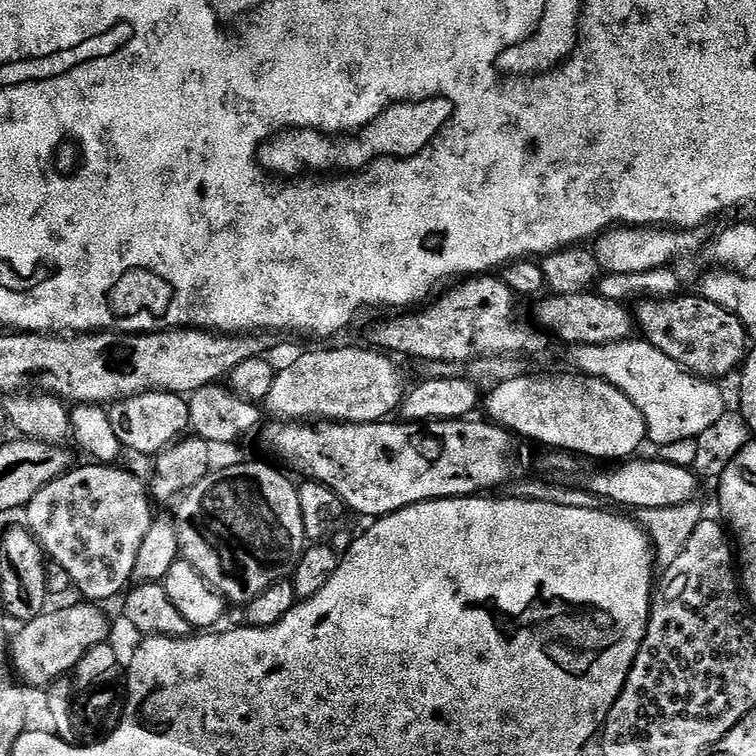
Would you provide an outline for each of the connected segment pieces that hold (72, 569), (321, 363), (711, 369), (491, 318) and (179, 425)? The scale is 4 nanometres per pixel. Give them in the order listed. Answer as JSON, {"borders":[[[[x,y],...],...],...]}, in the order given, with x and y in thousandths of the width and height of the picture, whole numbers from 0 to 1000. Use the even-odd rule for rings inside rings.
{"borders":[[[[116,611],[112,619],[97,618],[71,638],[62,640],[34,669],[36,697],[50,710],[67,745],[87,754],[95,767],[95,778],[106,782],[111,787],[107,790],[116,796],[148,794],[176,771],[177,743],[183,743],[188,717],[193,717],[204,692],[204,661],[198,655],[197,642],[192,636],[189,640],[177,626],[159,618],[126,611]]],[[[496,459],[487,460],[434,460],[430,466],[407,466],[403,471],[397,471],[388,479],[382,487],[370,487],[366,491],[362,503],[362,511],[357,511],[357,521],[352,530],[352,545],[356,552],[368,556],[385,556],[388,558],[422,558],[426,556],[438,556],[446,561],[501,561],[512,557],[517,545],[522,546],[533,534],[537,525],[537,512],[534,513],[534,497],[524,488],[524,481],[517,470],[499,463]]],[[[899,389],[893,394],[876,397],[853,394],[845,398],[839,407],[840,427],[845,435],[848,431],[852,437],[851,448],[858,450],[866,460],[876,463],[876,468],[892,474],[892,479],[897,479],[910,492],[917,492],[918,496],[933,499],[943,505],[956,504],[956,497],[966,496],[968,491],[972,493],[989,475],[992,440],[975,418],[966,415],[966,410],[955,410],[955,405],[939,399],[929,389],[905,390]]],[[[660,364],[620,365],[594,381],[598,382],[583,385],[583,392],[578,390],[565,405],[520,417],[520,423],[500,430],[492,439],[491,454],[513,468],[530,466],[577,481],[619,481],[644,471],[688,471],[692,466],[714,471],[724,463],[726,446],[688,419],[683,409],[685,393]]],[[[189,519],[160,529],[147,541],[151,574],[156,574],[160,589],[185,603],[205,604],[224,589],[231,587],[250,570],[254,554],[249,529],[237,519]]]]}

